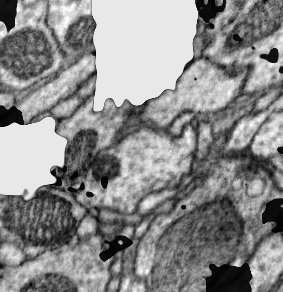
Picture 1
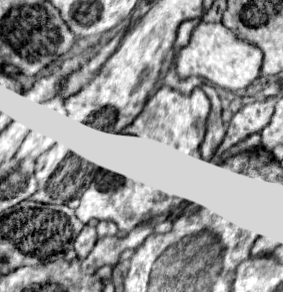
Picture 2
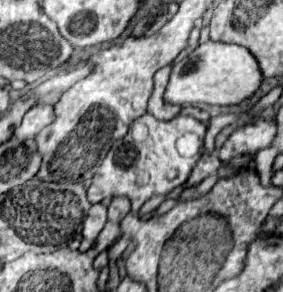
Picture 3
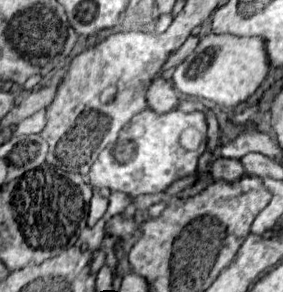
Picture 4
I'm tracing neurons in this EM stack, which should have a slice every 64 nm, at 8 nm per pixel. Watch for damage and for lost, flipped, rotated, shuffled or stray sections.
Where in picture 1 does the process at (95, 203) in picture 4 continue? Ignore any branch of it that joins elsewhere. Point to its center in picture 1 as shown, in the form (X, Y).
(90, 227)

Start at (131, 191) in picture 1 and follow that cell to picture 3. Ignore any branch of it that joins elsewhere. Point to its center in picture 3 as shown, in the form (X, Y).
(151, 161)

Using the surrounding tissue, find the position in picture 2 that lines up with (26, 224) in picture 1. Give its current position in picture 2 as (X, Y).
(21, 238)

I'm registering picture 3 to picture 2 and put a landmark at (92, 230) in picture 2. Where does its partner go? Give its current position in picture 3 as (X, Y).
(99, 214)

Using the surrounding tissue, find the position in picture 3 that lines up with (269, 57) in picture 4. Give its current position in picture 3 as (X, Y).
(270, 61)

